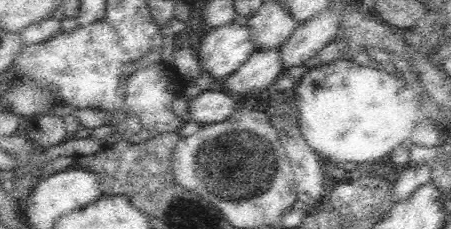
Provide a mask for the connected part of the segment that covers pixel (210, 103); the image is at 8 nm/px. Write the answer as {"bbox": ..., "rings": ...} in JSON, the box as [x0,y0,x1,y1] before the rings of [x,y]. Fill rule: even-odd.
{"bbox":[187,87,236,125],"rings":[[[220,87],[202,91],[194,99],[188,101],[187,119],[200,125],[221,123],[236,109],[234,96]]]}

